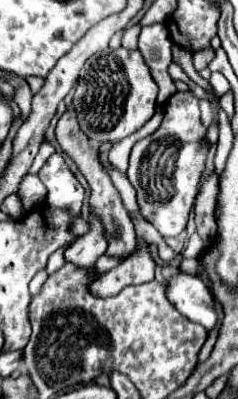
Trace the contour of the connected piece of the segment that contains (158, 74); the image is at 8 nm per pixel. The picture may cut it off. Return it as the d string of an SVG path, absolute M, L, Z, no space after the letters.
M150 24L144 26L138 38L138 48L144 54L144 60L148 62L152 76L160 88L158 92L158 104L162 106L172 94L176 94L174 80L168 74L168 66L172 64L172 54L170 54L172 38L168 32L168 26L162 24Z

